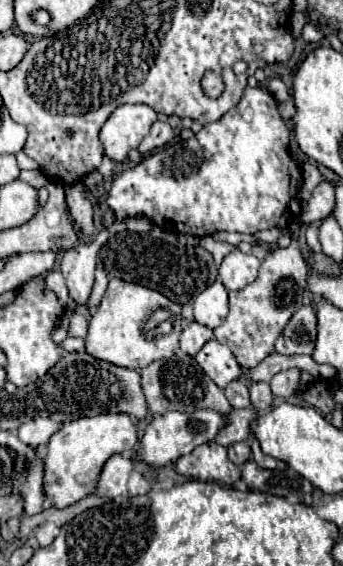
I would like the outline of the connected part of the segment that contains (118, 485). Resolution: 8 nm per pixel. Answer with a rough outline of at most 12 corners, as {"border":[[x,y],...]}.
{"border":[[109,457],[99,473],[95,495],[127,495],[133,461]]}

